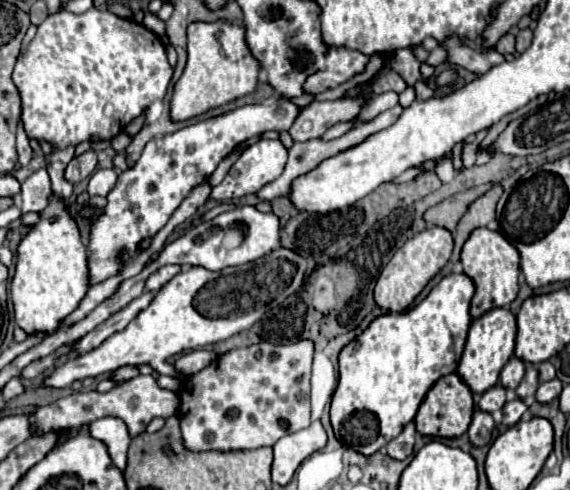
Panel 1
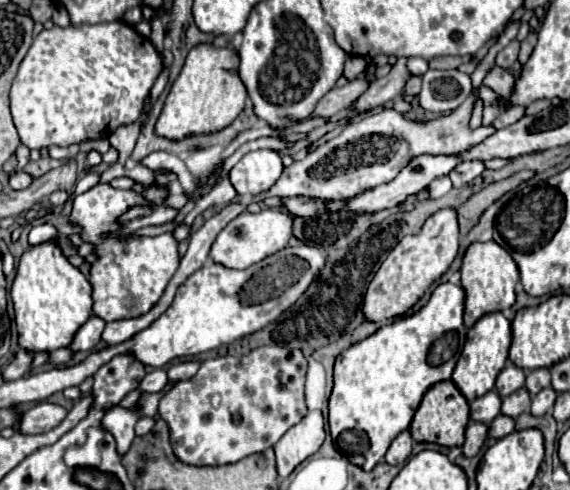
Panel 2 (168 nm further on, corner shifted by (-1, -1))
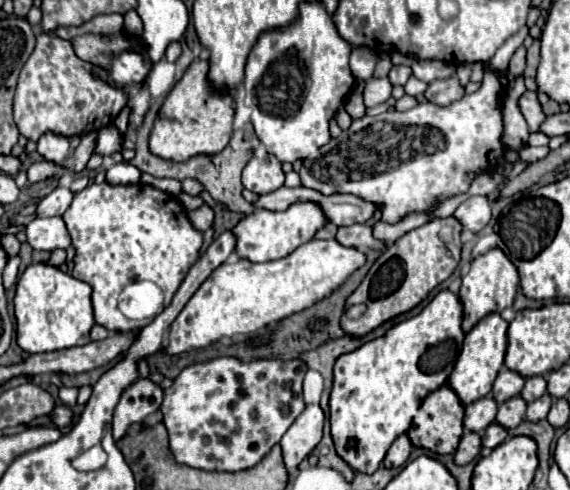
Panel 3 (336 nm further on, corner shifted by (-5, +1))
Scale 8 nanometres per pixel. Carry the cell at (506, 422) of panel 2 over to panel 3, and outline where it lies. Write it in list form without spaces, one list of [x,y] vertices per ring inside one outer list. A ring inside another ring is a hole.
[[[492,423],[492,425],[484,431],[484,435],[482,435],[482,447],[484,447],[484,449],[494,449],[494,447],[498,447],[504,439],[506,439],[506,429],[500,427],[498,423]]]

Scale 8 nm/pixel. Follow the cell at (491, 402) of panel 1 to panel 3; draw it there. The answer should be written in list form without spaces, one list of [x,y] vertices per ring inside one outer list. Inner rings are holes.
[[[482,397],[464,407],[464,427],[474,433],[482,433],[496,419],[496,401],[492,397]]]

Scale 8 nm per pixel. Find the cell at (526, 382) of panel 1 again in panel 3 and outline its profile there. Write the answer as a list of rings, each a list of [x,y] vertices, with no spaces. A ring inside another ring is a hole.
[[[520,395],[518,397],[512,397],[510,401],[504,401],[502,405],[498,405],[496,423],[502,425],[504,429],[514,429],[514,427],[518,427],[522,423],[524,413],[526,413],[524,399]]]

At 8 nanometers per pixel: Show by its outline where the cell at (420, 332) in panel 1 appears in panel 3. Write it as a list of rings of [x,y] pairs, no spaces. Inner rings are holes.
[[[440,291],[416,317],[410,317],[392,329],[386,335],[364,343],[360,349],[342,355],[334,365],[334,387],[330,393],[330,433],[336,447],[336,453],[360,473],[374,473],[382,463],[386,451],[392,441],[406,433],[414,413],[428,393],[442,387],[452,369],[454,361],[462,349],[464,331],[460,327],[462,321],[462,303],[460,299],[446,291]]]

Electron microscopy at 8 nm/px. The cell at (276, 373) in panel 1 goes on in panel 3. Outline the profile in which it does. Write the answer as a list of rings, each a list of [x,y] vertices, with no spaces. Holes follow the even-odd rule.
[[[218,357],[186,367],[174,379],[172,387],[164,391],[164,401],[160,405],[176,461],[204,471],[244,471],[258,465],[302,413],[302,381],[306,371],[308,367],[300,359],[286,363],[264,359],[242,363],[234,357]]]

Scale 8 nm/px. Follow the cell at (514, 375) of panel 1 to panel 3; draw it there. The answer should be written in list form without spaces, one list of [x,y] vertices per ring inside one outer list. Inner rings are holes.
[[[502,367],[496,381],[494,381],[494,387],[492,387],[494,401],[504,403],[504,401],[520,395],[522,387],[524,387],[524,377],[520,377],[516,371],[510,371],[510,369]]]

